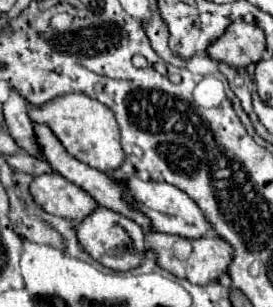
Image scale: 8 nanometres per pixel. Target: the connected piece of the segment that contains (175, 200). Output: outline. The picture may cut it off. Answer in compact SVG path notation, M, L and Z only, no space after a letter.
M121 170L109 172L109 176L113 180L117 180L117 182L121 182L121 180L127 182L125 200L131 202L137 210L145 212L151 218L151 224L153 224L155 232L177 234L177 236L185 236L185 238L203 238L207 232L213 230L211 222L205 218L205 214L201 214L201 208L197 206L197 202L193 202L193 198L189 198L179 188L175 188L175 186L167 184L167 182L143 182L137 176L127 178Z

